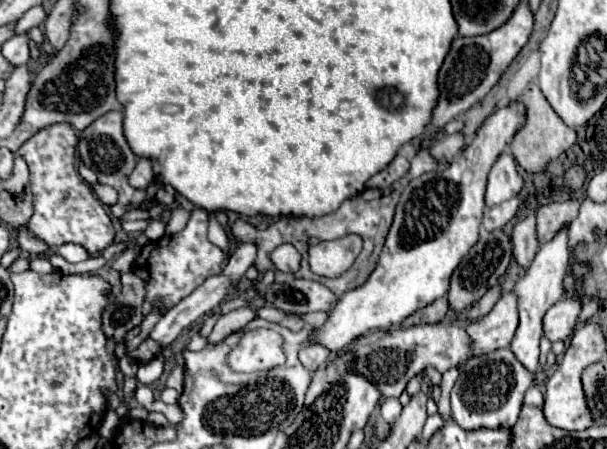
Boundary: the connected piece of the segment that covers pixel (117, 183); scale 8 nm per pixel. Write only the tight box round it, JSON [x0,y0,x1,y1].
[78,112,146,218]

